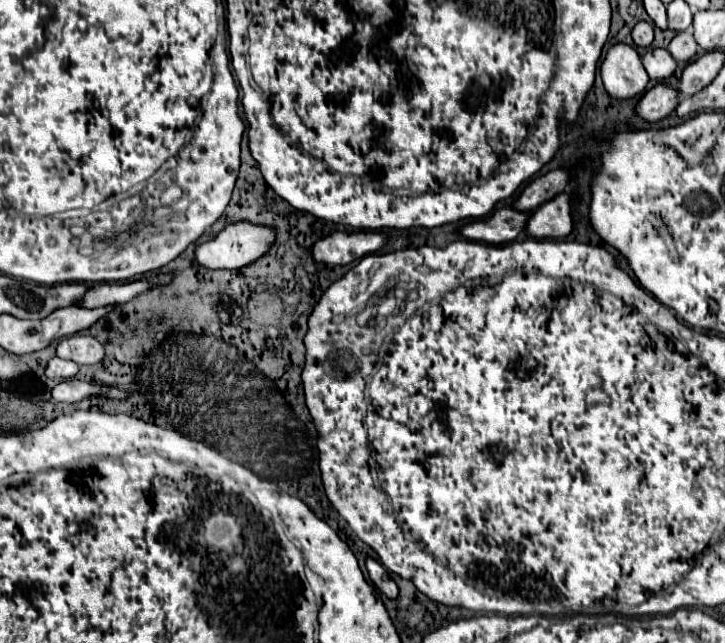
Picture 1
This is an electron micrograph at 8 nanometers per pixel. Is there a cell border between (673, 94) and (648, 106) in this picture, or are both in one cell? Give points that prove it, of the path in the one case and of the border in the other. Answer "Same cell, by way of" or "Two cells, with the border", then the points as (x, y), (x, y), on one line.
Same cell, by way of (660, 100)

